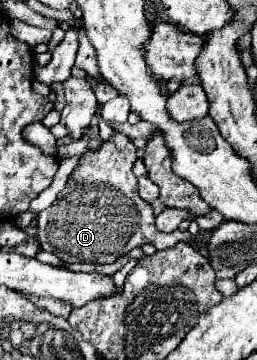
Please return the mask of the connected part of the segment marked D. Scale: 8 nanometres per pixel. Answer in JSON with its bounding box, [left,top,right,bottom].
[37,134,189,264]

